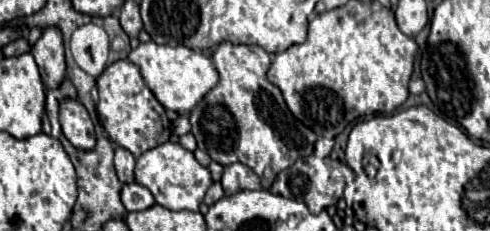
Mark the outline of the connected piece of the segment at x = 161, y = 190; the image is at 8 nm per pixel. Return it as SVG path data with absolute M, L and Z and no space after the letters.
M173 142L159 144L137 158L135 182L149 188L155 202L169 210L199 210L207 188L213 184L209 170L195 160L193 152Z

